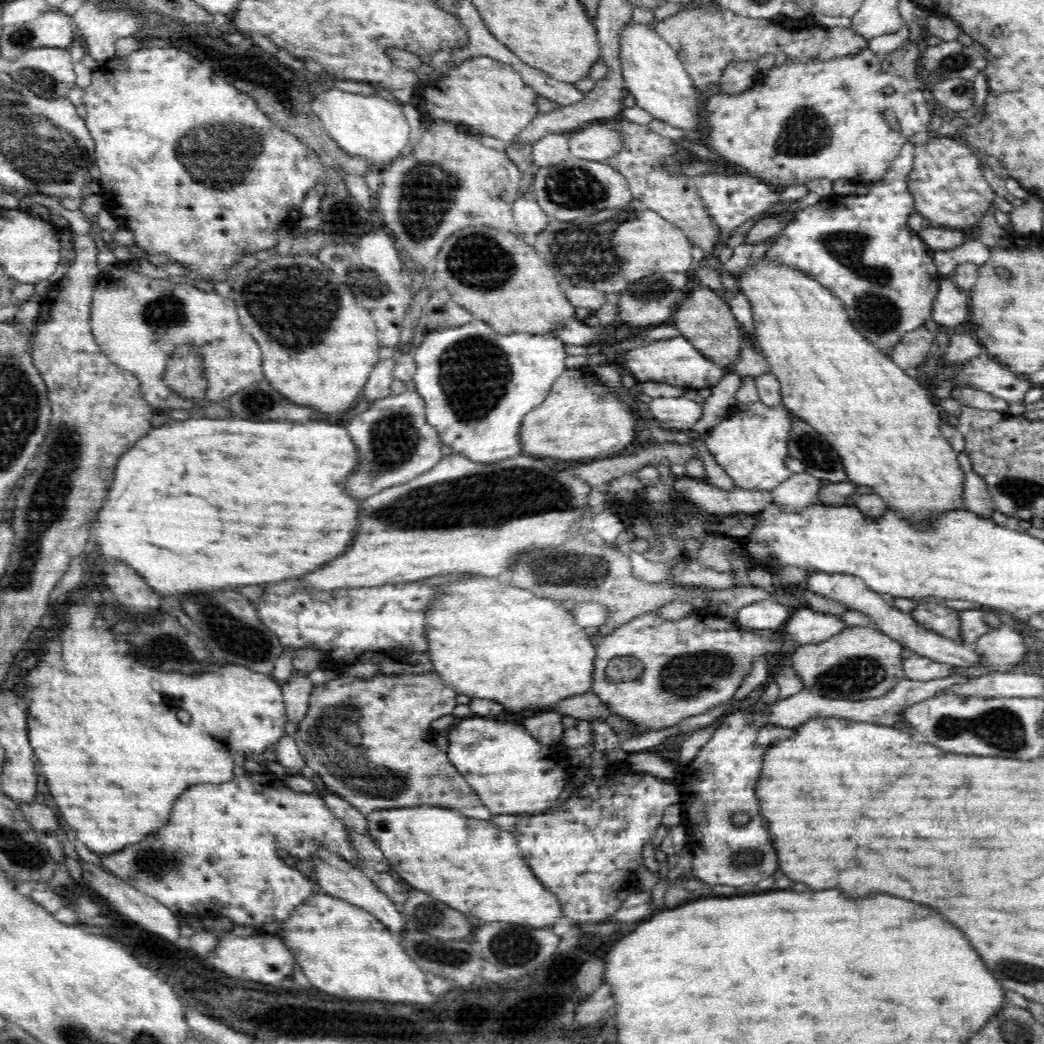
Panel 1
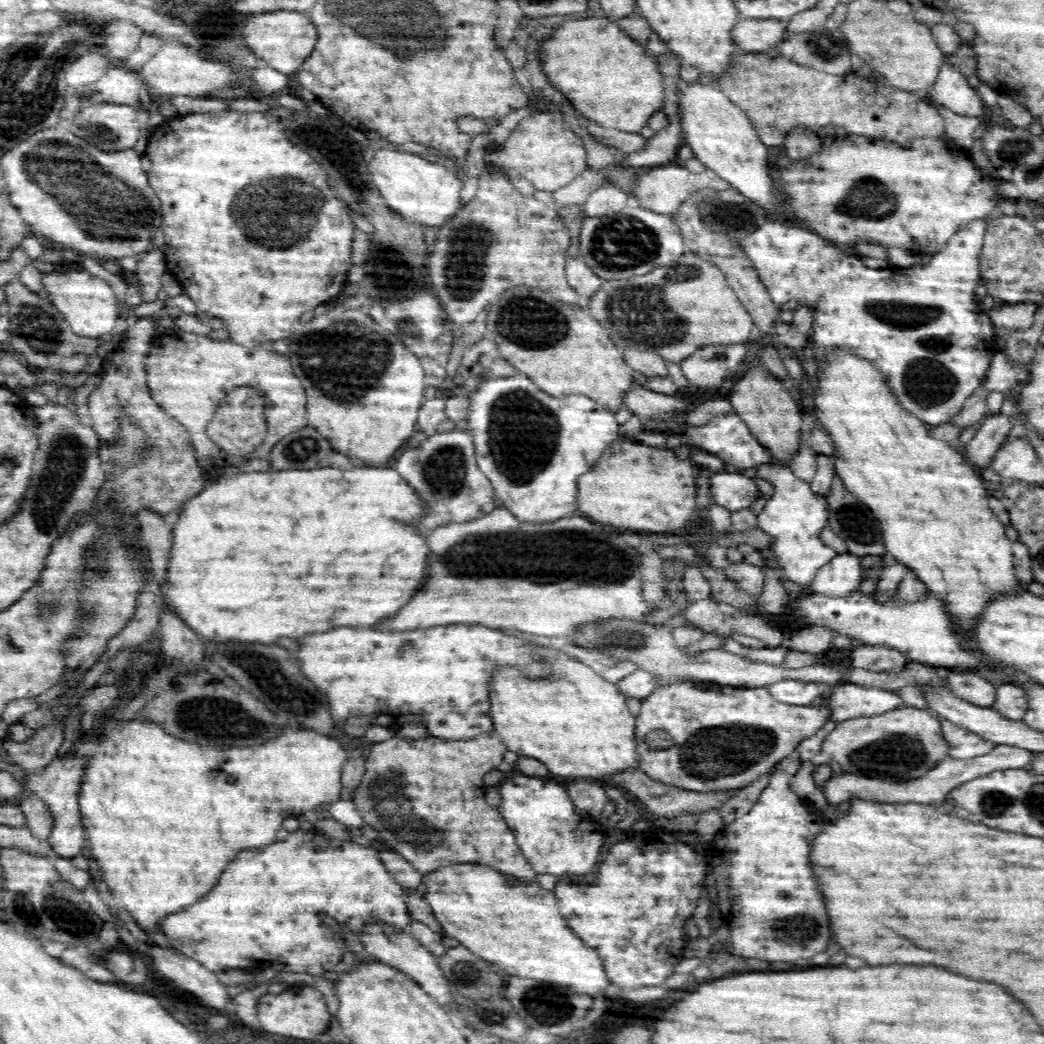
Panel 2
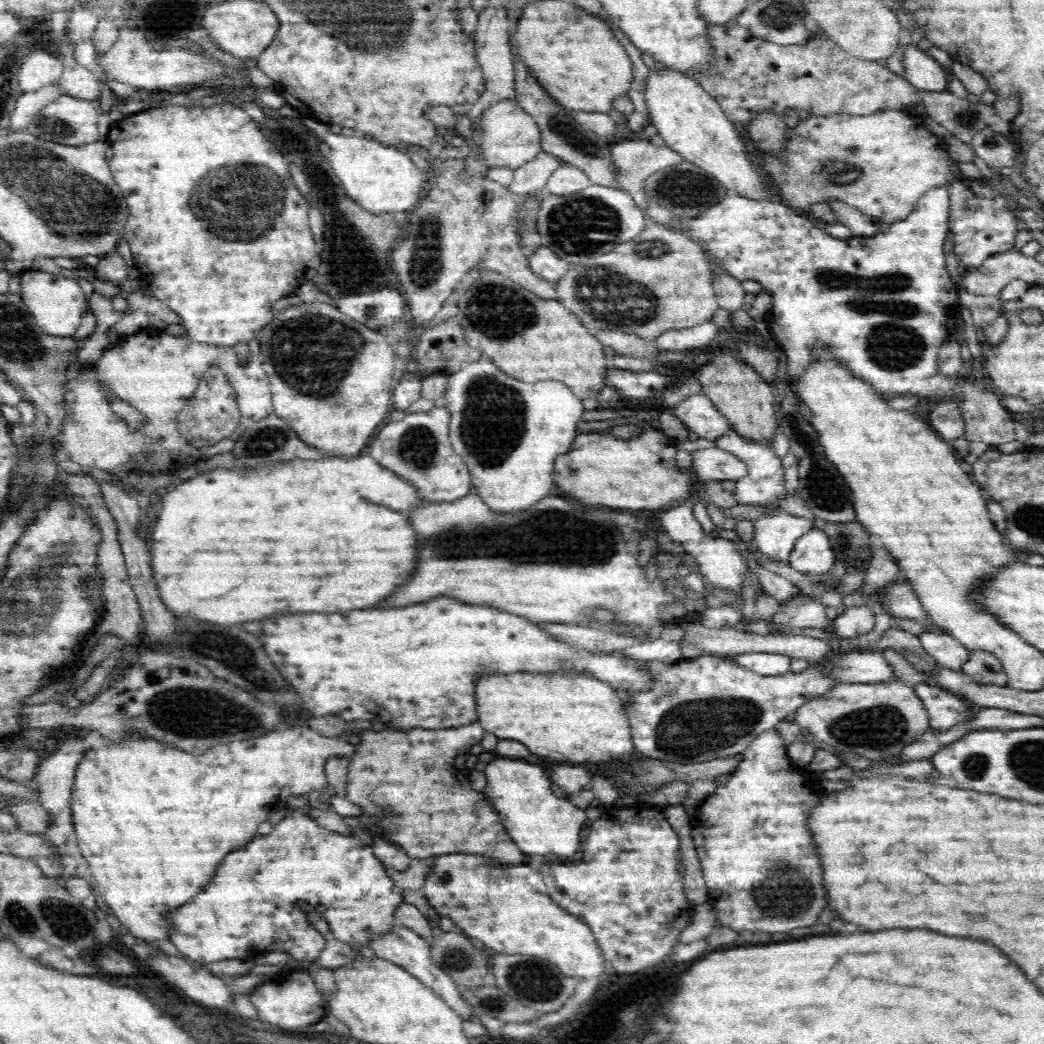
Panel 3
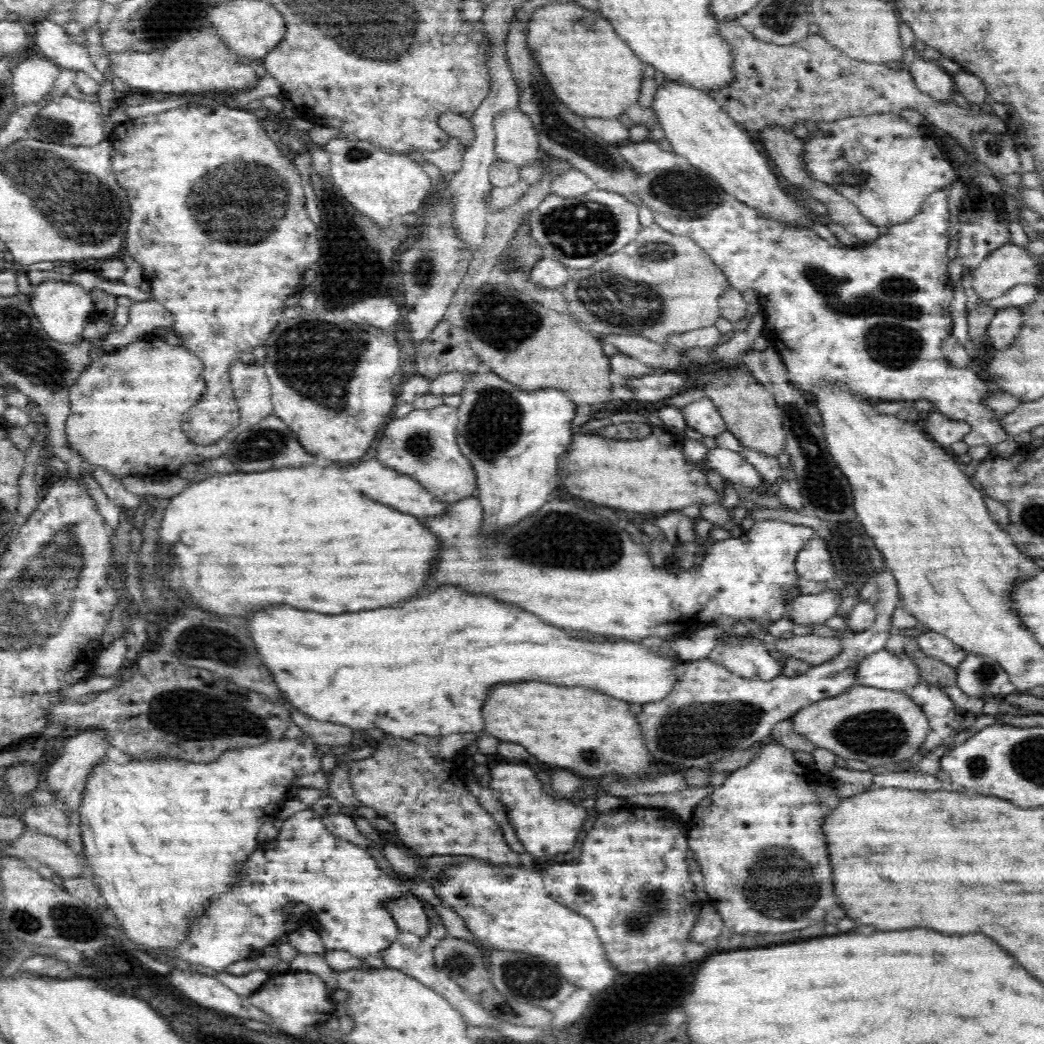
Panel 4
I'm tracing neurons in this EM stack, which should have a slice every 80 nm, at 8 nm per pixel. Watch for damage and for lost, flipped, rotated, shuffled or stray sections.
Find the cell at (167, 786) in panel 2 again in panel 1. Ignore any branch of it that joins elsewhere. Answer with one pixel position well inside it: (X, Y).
(108, 733)

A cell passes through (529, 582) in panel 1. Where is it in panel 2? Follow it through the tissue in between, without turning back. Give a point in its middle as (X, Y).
(651, 647)

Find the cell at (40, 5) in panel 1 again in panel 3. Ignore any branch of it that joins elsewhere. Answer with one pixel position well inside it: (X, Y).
(41, 69)

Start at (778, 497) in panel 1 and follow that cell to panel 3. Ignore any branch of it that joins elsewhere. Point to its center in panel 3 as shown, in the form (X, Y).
(813, 554)

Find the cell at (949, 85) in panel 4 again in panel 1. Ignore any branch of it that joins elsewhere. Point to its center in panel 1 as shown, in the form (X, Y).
(879, 15)

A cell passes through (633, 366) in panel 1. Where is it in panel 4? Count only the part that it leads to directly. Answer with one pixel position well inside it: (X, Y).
(702, 416)

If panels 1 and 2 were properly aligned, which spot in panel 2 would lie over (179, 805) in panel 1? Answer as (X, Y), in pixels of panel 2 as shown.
(221, 866)

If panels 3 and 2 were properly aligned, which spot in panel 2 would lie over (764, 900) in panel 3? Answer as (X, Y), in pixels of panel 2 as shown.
(778, 930)

